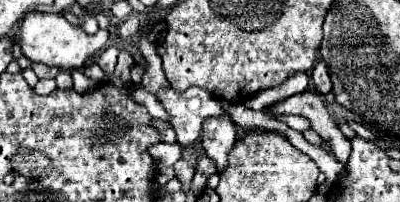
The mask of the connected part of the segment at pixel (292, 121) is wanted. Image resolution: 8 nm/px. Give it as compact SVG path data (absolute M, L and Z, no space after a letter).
M282 115L282 117L276 117L276 119L282 121L282 123L286 123L294 131L306 131L306 129L310 129L308 121L302 119L302 117L296 117L296 115Z

